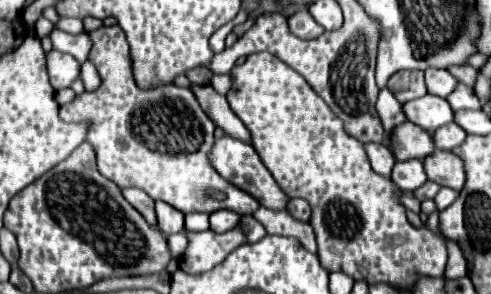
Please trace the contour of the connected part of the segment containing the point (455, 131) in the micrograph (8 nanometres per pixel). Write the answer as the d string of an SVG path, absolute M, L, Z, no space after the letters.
M452 123L452 125L444 125L444 127L436 129L436 133L432 133L432 139L434 139L436 149L450 151L450 149L462 145L462 141L466 139L466 133L464 133L462 127Z

